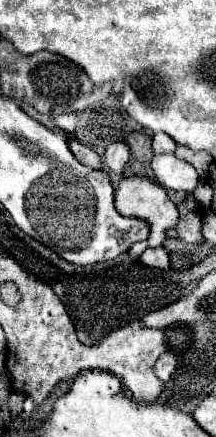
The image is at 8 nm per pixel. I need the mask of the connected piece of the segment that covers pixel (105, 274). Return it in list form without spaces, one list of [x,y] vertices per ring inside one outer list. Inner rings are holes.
[[[26,244],[26,248],[18,252],[18,260],[20,264],[38,280],[42,282],[50,282],[48,286],[52,288],[52,292],[64,302],[68,316],[72,318],[76,332],[78,332],[78,340],[82,344],[98,344],[106,332],[112,332],[114,328],[124,326],[126,322],[148,314],[152,310],[164,308],[176,300],[180,300],[182,296],[186,296],[188,290],[194,290],[196,286],[196,278],[190,276],[190,268],[188,270],[156,270],[156,268],[148,268],[136,260],[132,260],[128,254],[122,256],[122,260],[114,260],[114,262],[104,262],[104,264],[94,264],[94,266],[76,266],[74,274],[60,272],[58,268],[52,266],[52,262],[48,258],[44,258],[40,252],[32,250],[30,244]]]

